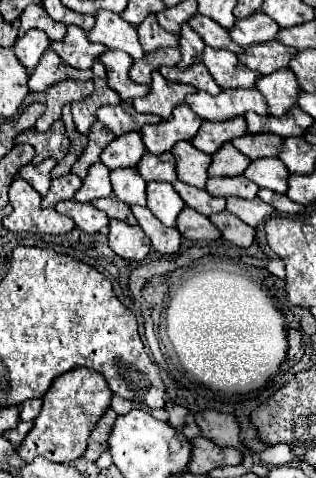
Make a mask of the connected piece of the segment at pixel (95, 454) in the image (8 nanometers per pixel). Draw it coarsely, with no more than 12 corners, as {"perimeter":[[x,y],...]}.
{"perimeter":[[110,407],[95,424],[87,460],[95,462],[107,450],[107,436],[118,415]]}

